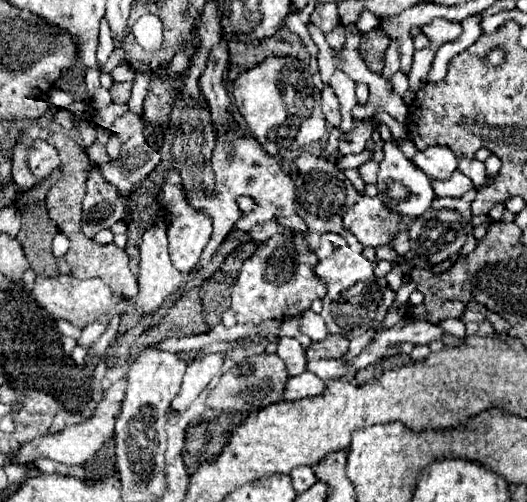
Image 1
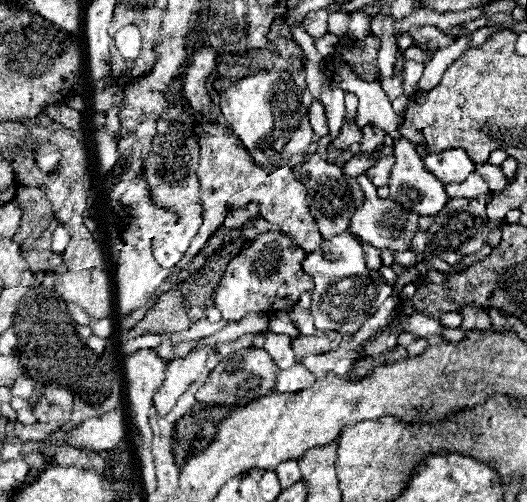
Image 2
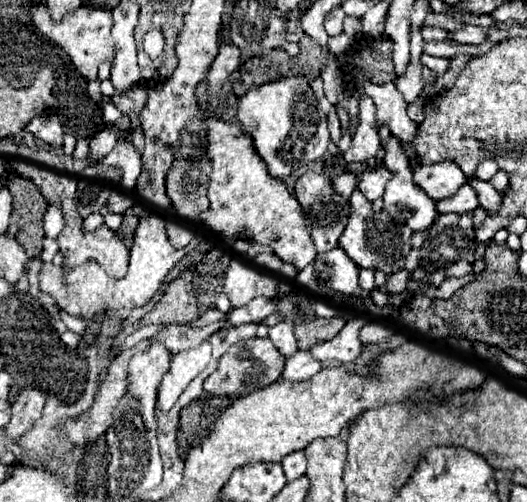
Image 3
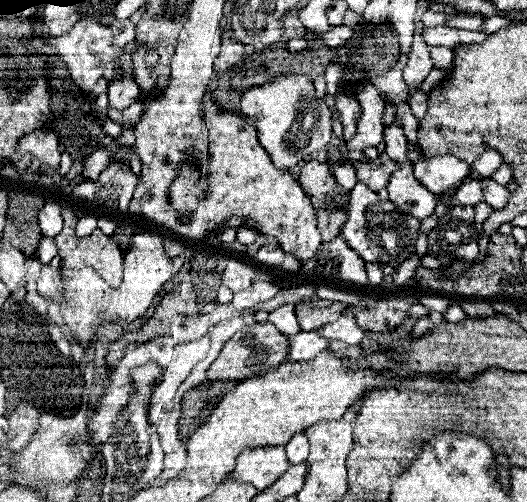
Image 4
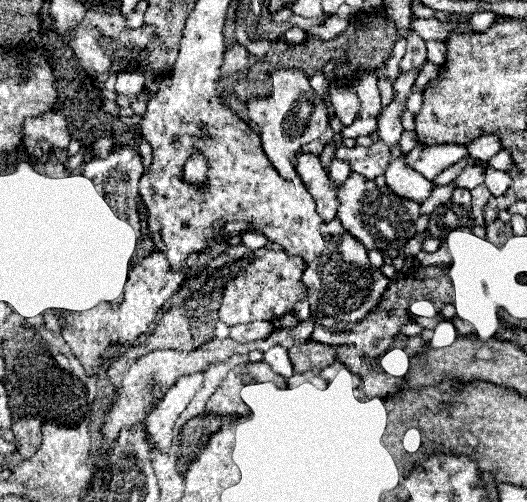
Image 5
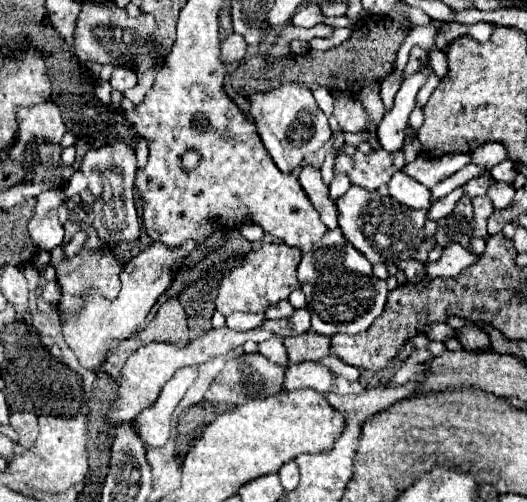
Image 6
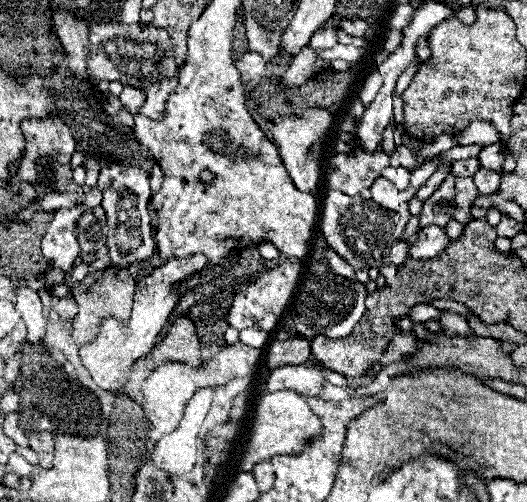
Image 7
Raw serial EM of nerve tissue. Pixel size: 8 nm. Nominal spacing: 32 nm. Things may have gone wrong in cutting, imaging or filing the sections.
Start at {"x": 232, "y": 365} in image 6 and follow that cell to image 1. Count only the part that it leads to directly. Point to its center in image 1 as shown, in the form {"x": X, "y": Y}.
{"x": 259, "y": 381}

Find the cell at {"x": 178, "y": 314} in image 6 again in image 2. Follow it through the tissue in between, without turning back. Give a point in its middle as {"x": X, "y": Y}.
{"x": 168, "y": 315}

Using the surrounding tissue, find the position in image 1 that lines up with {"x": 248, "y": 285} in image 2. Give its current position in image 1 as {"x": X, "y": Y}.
{"x": 260, "y": 290}

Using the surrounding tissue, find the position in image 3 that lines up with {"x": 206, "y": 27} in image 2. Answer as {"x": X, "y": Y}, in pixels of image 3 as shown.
{"x": 230, "y": 27}

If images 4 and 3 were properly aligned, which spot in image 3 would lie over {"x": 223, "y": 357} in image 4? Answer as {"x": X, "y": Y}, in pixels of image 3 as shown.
{"x": 222, "y": 369}

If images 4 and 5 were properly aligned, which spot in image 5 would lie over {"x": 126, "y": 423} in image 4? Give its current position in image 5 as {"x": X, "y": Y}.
{"x": 129, "y": 433}

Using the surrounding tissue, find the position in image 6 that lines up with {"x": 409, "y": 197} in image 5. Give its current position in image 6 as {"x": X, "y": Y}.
{"x": 412, "y": 207}

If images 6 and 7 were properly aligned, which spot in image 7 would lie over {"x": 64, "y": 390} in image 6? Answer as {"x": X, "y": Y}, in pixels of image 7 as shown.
{"x": 81, "y": 408}

